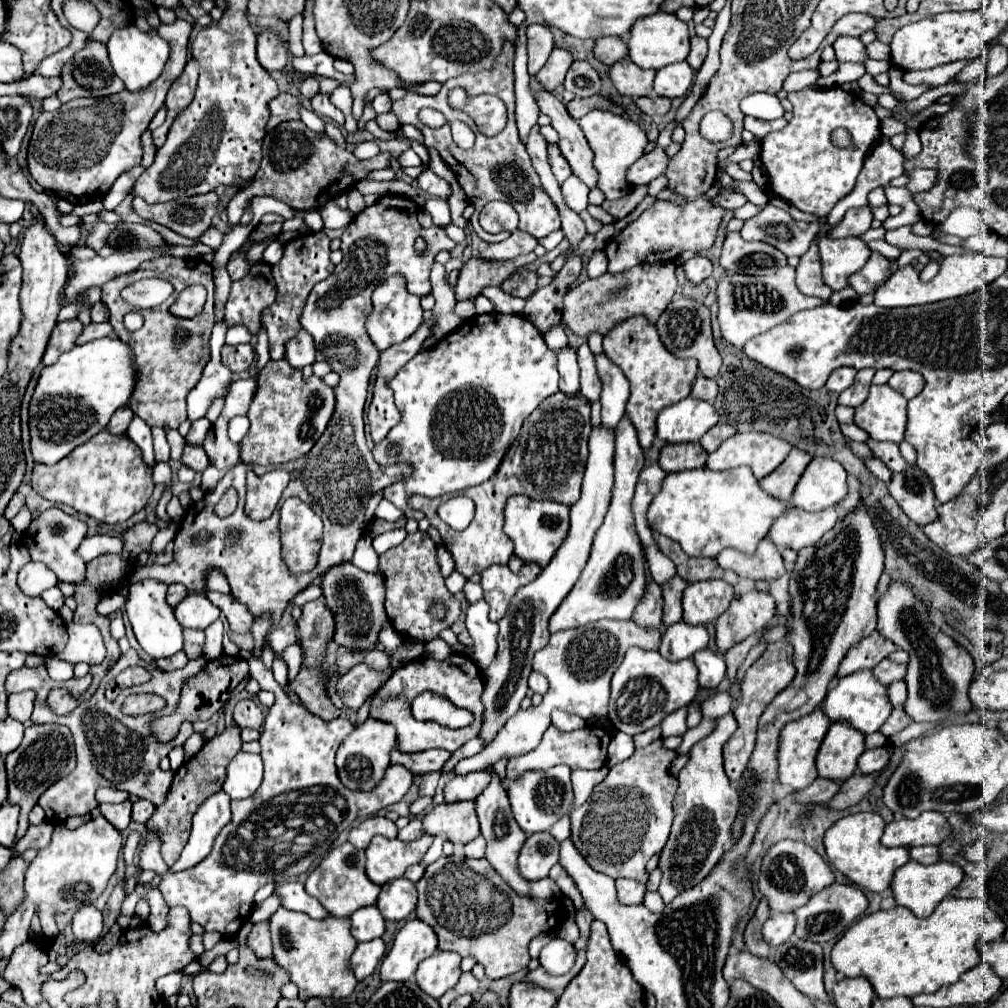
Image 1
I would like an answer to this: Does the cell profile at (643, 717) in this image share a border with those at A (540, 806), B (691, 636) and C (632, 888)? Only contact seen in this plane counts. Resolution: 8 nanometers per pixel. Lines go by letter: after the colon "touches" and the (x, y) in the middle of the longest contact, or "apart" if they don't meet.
A: apart
B: touches (670, 660)
C: apart

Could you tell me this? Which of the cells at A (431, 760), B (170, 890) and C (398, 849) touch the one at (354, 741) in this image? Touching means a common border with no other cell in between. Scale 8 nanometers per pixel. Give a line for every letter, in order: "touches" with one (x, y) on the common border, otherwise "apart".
A: touches (390, 755)
B: touches (340, 778)
C: apart

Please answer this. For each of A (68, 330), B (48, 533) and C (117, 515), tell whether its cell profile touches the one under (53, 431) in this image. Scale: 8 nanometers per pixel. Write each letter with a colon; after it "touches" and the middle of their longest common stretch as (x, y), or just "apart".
A: touches (59, 355)
B: apart
C: touches (72, 450)

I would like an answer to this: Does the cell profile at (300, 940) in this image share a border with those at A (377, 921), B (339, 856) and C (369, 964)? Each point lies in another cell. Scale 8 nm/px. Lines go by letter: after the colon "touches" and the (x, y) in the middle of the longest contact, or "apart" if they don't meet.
A: touches (350, 931)
B: touches (338, 916)
C: touches (350, 963)

